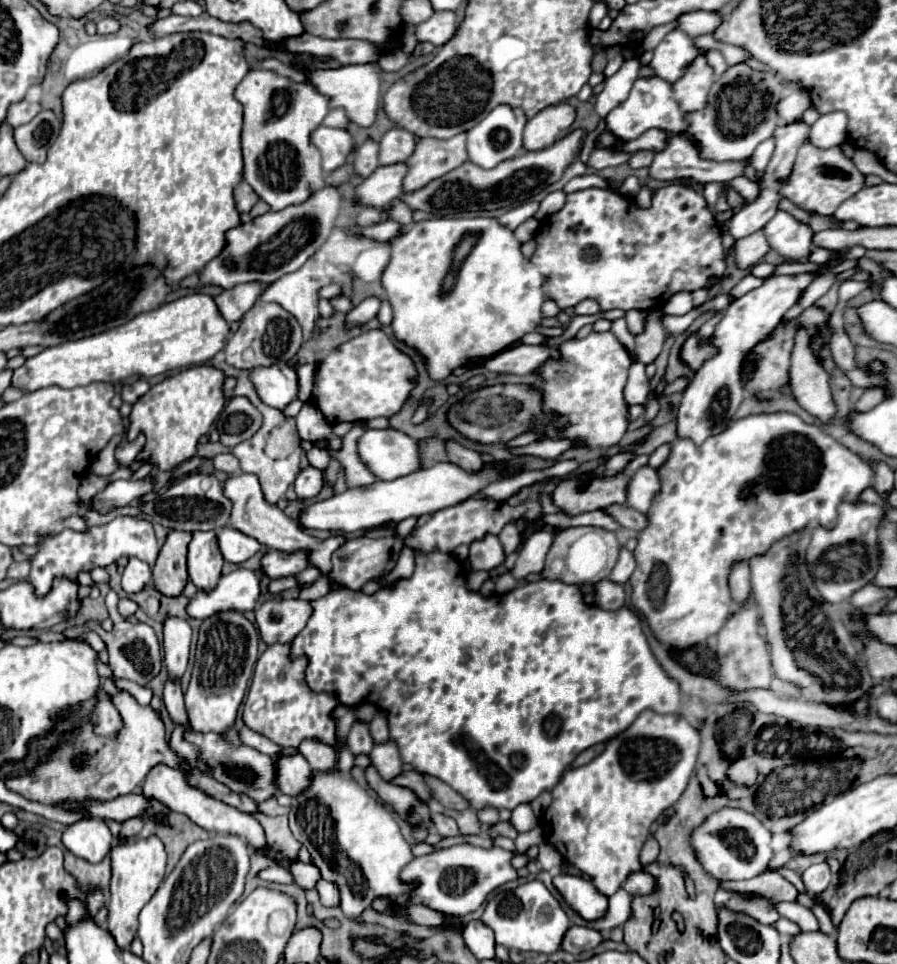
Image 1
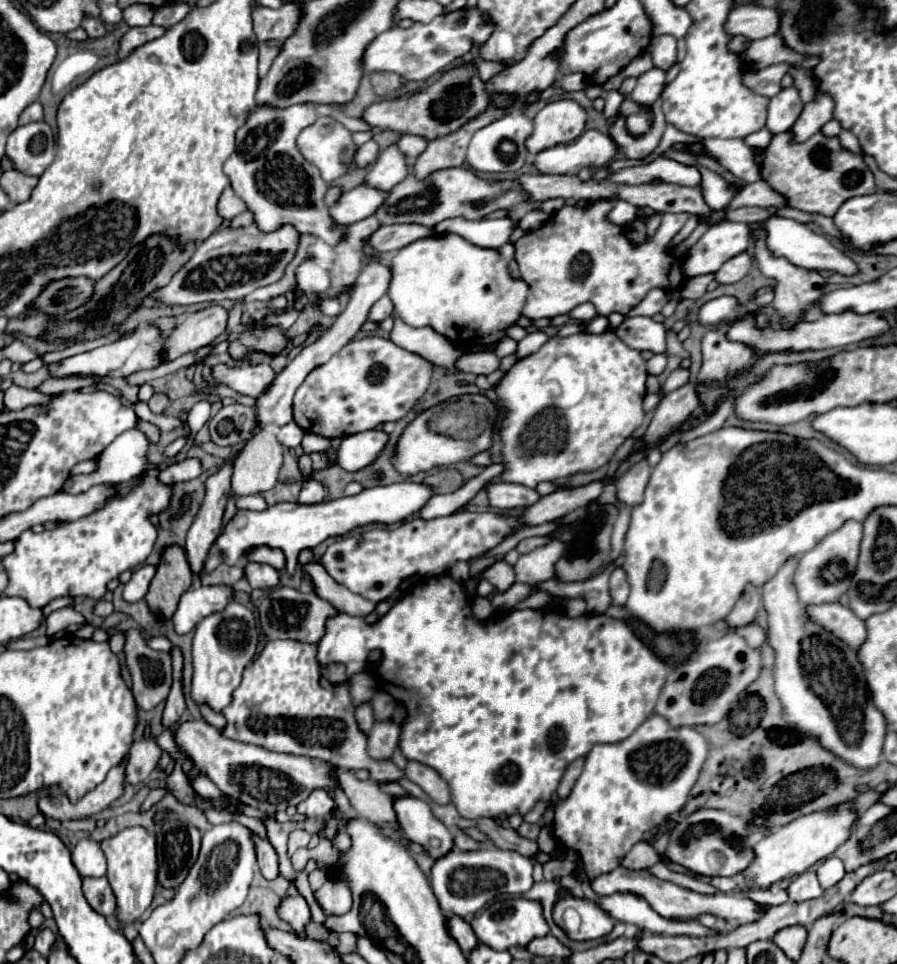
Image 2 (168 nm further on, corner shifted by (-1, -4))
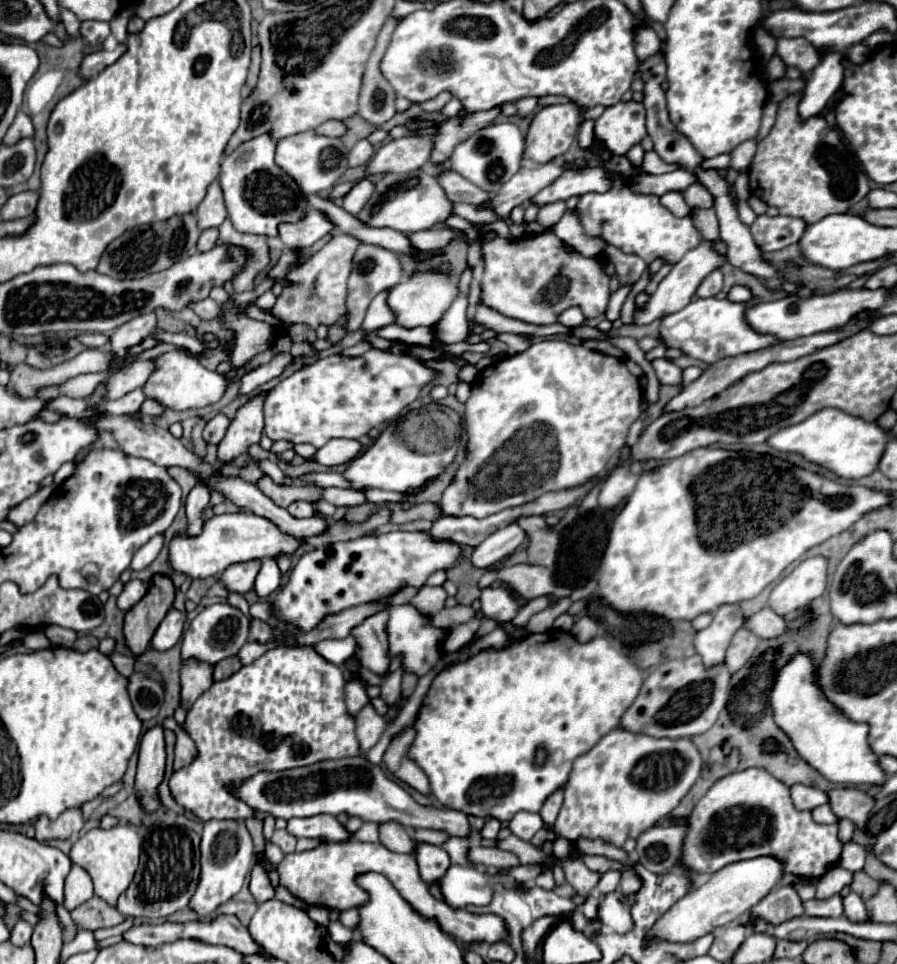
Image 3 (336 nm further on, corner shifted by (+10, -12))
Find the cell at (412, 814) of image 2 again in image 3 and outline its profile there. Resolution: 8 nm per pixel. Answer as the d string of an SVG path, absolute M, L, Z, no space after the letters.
M417 844L415 858L419 862L421 878L427 884L437 884L437 878L441 878L441 874L445 874L445 870L451 866L449 854L441 846Z

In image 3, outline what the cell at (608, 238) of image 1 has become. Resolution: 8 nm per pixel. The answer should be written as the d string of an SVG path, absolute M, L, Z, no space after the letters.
M503 218L485 228L497 228L499 236L481 246L481 304L527 324L553 324L557 322L559 314L571 306L579 306L585 318L597 318L607 310L611 296L609 276L603 274L599 258L569 254L563 248L563 242L551 232L516 239L510 234L509 225Z

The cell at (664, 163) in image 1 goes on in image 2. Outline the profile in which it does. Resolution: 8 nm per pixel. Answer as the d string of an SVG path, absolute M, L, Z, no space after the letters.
M662 154L648 164L624 168L624 170L612 174L610 180L626 182L626 184L648 184L654 180L662 180L662 182L670 182L670 184L698 188L702 184L702 174L696 166L676 162L670 156Z

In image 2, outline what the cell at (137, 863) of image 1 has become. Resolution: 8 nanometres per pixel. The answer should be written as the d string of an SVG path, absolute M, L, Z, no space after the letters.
M134 826L118 832L116 836L100 842L106 860L108 860L108 882L116 894L118 902L118 926L132 924L140 920L144 910L152 904L152 898L158 890L156 878L158 878L158 858L156 858L156 838L148 834L144 828Z

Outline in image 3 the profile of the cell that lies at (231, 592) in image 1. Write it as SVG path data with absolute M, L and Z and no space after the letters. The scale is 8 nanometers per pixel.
M169 610L151 638L151 648L159 652L173 648L183 634L183 624L185 624L185 614L177 610Z

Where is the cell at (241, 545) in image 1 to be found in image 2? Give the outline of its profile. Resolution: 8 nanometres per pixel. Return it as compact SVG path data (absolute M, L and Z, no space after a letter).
M260 546L260 550L252 550L252 554L244 554L246 560L252 560L252 562L264 562L264 564L270 564L278 570L284 570L284 554L280 554L280 550L272 550L270 546Z

